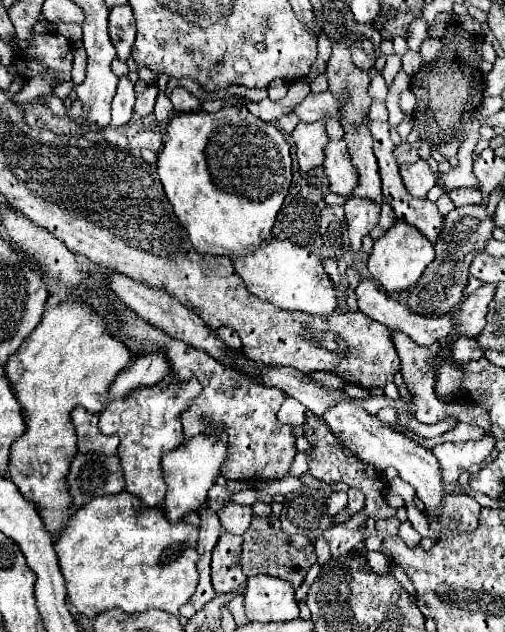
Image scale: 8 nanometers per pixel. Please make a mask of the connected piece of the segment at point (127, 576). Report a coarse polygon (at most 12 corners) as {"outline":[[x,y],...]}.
{"outline":[[129,492],[55,540],[71,606],[179,614],[197,528]]}

